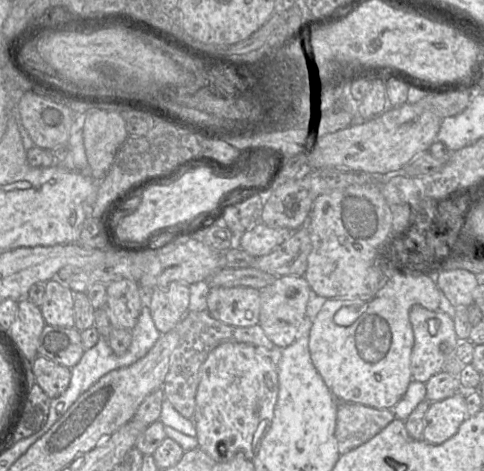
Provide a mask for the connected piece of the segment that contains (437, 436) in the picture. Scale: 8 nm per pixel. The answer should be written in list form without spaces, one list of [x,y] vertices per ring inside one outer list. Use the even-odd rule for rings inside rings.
[[[466,392],[456,393],[452,397],[430,403],[425,414],[423,440],[440,445],[453,437],[467,418]]]

